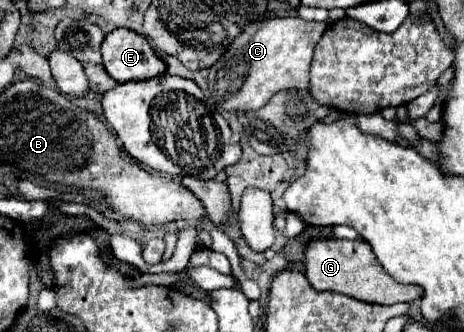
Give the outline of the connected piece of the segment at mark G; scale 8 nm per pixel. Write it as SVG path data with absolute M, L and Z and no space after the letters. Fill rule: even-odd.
M325 238L309 244L305 252L305 276L315 290L331 290L345 296L351 296L361 302L371 304L395 304L395 302L413 302L421 298L421 288L415 284L395 282L385 268L377 262L371 246L363 240L337 240Z

